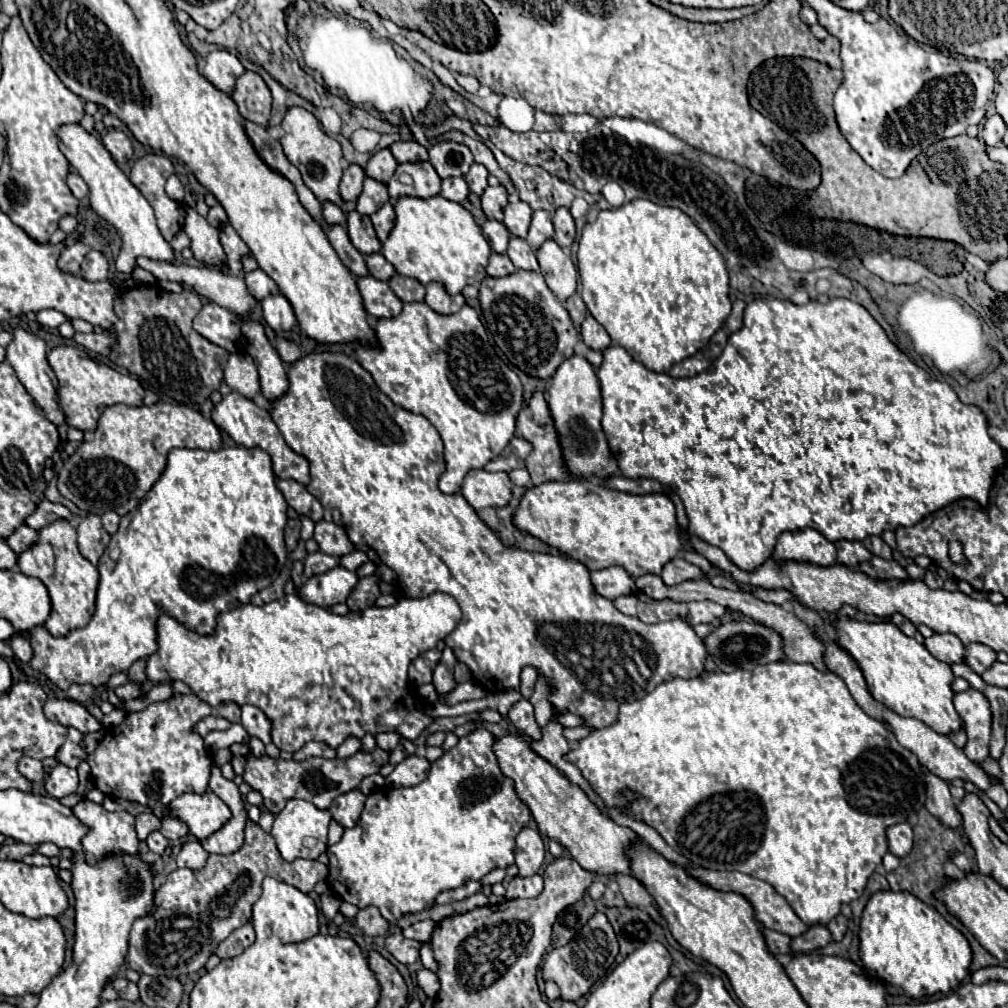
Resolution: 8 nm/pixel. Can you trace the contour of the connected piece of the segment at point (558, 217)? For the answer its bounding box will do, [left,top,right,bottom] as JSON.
[552,207,576,247]

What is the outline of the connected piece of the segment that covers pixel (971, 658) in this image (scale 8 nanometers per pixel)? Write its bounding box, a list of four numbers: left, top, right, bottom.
[964,643,996,675]

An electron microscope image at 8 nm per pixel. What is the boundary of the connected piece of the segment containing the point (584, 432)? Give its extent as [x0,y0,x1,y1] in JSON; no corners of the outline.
[548,355,616,479]

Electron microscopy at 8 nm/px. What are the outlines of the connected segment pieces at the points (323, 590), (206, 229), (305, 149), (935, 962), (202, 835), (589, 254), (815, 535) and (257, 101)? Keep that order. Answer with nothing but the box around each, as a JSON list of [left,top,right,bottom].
[[300,565,358,607],[184,207,226,271],[280,107,342,203],[860,891,972,999],[166,789,232,841],[578,199,732,373],[772,527,836,567],[232,71,270,127]]

